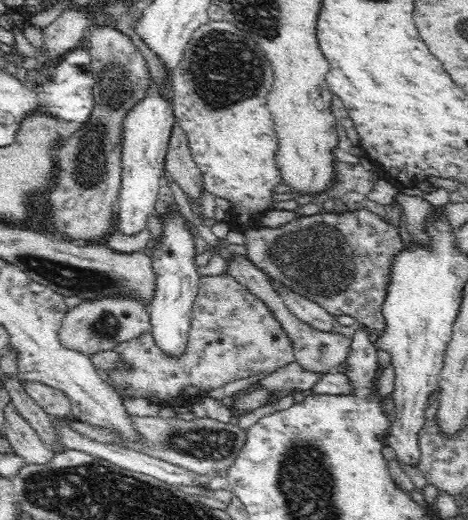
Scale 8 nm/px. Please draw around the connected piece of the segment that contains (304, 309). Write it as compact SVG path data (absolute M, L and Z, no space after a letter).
M274 281L273 287L280 293L285 306L292 312L292 315L308 324L311 328L331 332L335 317L329 314L318 303L305 298L304 296L288 289L280 281Z

